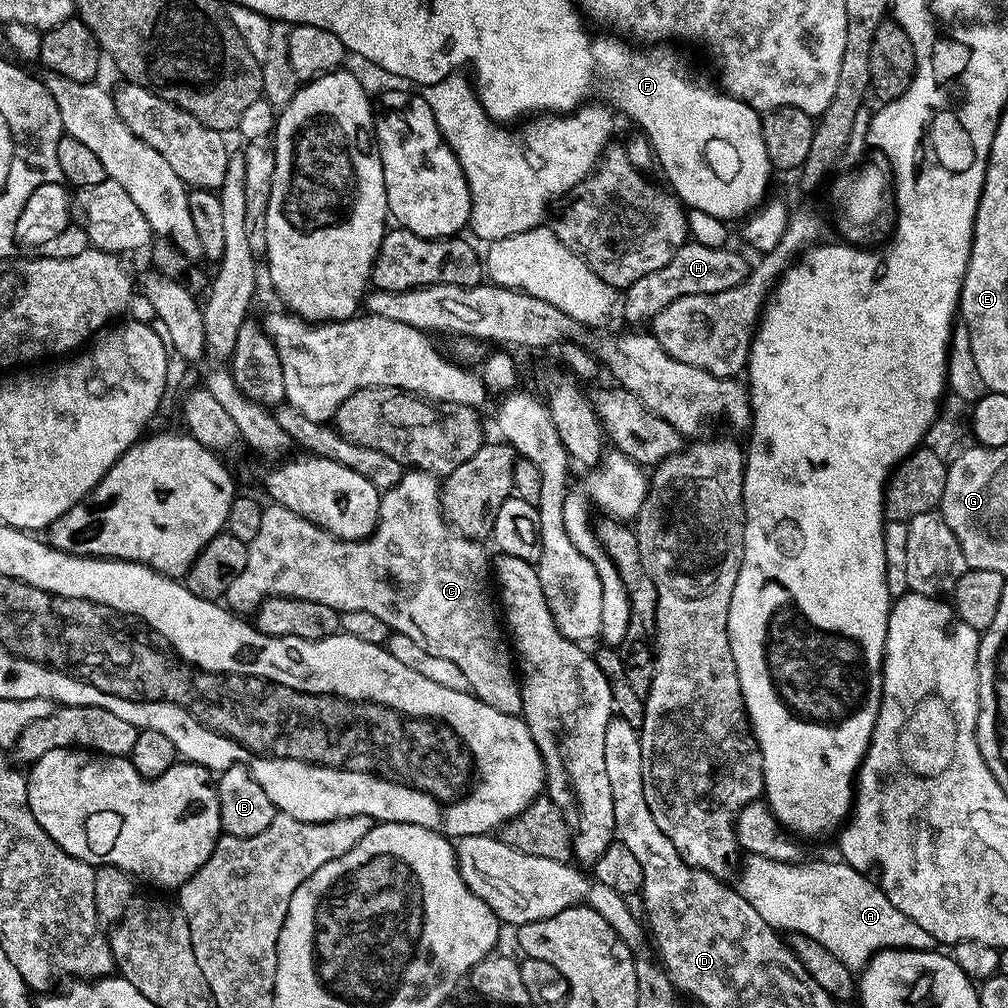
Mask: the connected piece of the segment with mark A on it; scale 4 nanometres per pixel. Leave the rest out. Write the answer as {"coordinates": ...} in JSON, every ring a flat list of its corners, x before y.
{"coordinates":[[745,855,744,869,740,872,738,891,750,906,754,906,760,915,772,928,784,934,805,936,830,950,834,958,838,958,844,965,853,970,864,969,869,960,878,952,888,948,903,948,909,952,930,952,937,947,937,942,914,918,906,918,890,898,880,888,875,879,869,878,865,873,854,870,848,864,837,862,831,864,828,860,816,860,813,864,797,862,774,862,774,858]]}

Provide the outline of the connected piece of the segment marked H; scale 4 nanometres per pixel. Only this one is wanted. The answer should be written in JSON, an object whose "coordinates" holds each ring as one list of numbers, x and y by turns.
{"coordinates":[[695,242,683,244,678,254,674,254,674,258,670,258,670,262,662,266,662,270,642,274,642,278,638,278,638,282,634,282,623,293,624,316,632,323,629,325,640,326,643,320,644,323,651,321,653,316,666,310,666,306,670,306,670,302,678,298,725,292,738,286,748,277,749,271,750,264,728,248,715,248,712,244,695,244]]}

